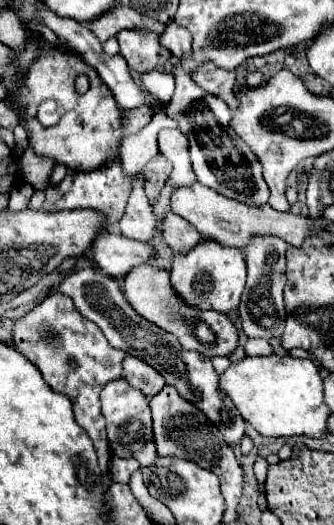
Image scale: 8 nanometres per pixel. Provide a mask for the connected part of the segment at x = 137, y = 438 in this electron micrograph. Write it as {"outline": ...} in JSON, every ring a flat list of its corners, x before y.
{"outline":[[125,379,111,381,101,391,101,407,107,421,109,445,115,457,135,457,141,465,149,465,153,459,157,459,157,449,153,445,153,419,149,399,139,389,133,389]]}

